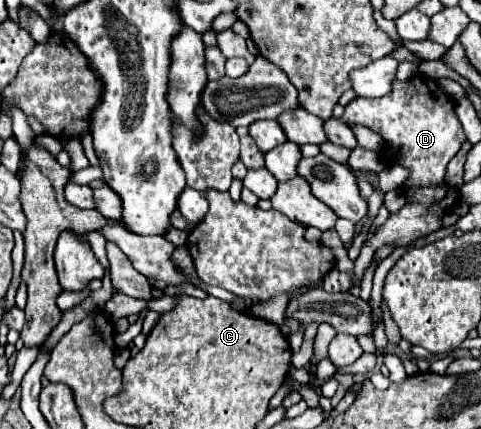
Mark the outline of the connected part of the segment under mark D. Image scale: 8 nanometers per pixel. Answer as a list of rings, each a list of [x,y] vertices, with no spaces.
[[[415,76],[409,82],[395,80],[393,90],[381,98],[355,98],[351,104],[345,106],[341,122],[349,126],[361,124],[377,132],[381,138],[387,140],[385,156],[399,158],[399,164],[411,170],[411,176],[403,184],[407,192],[407,204],[397,214],[389,216],[389,220],[371,238],[369,246],[361,248],[361,254],[355,260],[355,284],[359,284],[363,280],[365,268],[371,262],[371,256],[379,246],[389,242],[397,246],[407,246],[415,238],[441,228],[441,216],[459,198],[457,190],[449,188],[443,180],[445,168],[465,142],[465,134],[461,122],[453,112],[453,100],[441,92],[435,80],[425,80],[425,76]]]

